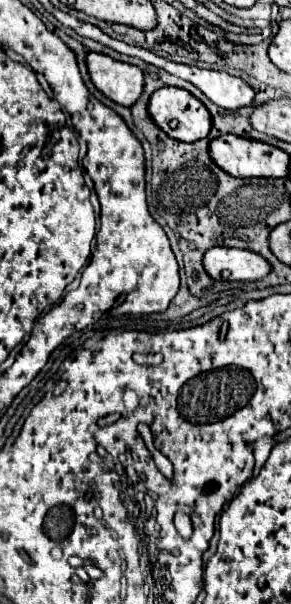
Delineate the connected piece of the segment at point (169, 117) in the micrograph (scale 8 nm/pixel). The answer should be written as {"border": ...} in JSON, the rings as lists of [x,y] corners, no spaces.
{"border":[[[160,88],[148,100],[148,116],[168,136],[180,142],[206,138],[212,126],[206,106],[180,88]]]}

